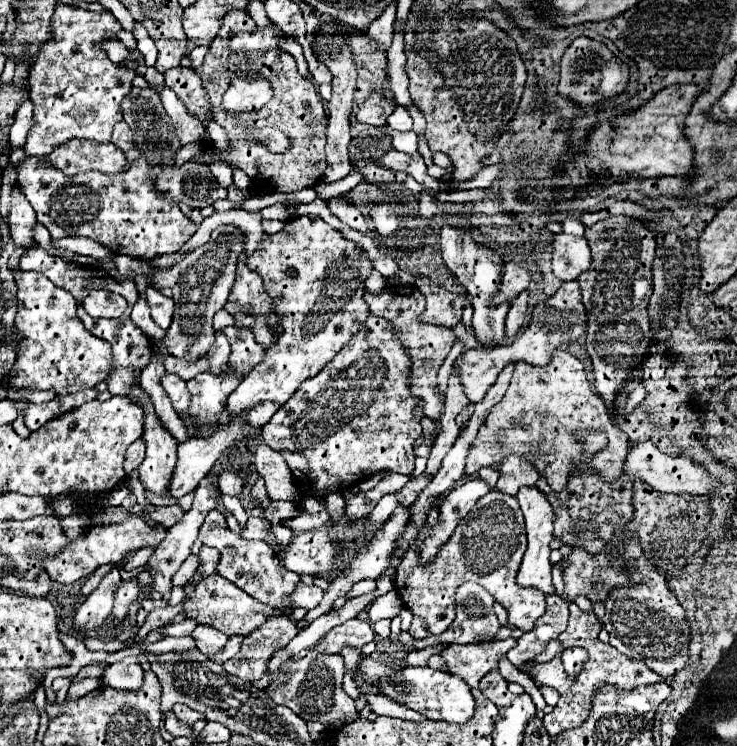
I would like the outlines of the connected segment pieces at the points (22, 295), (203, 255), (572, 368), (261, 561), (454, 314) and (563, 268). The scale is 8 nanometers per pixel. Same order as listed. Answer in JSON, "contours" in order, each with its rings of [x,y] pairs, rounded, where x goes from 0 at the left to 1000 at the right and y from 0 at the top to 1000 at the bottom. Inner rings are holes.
{"contours":[[[[19,362],[19,373],[24,381],[24,408],[22,408],[22,426],[19,437],[24,448],[30,450],[22,472],[22,485],[11,499],[11,517],[16,520],[33,520],[33,523],[76,523],[81,531],[95,525],[109,525],[117,520],[125,520],[128,515],[144,509],[149,493],[152,493],[152,469],[149,461],[125,450],[103,424],[103,399],[79,383],[73,383],[68,375],[60,373],[54,365],[41,362]]],[[[320,300],[299,303],[288,311],[285,322],[277,330],[258,338],[247,351],[236,354],[233,359],[225,359],[225,362],[204,359],[201,365],[204,383],[212,383],[212,386],[231,383],[236,391],[233,402],[239,405],[239,418],[236,418],[233,437],[225,442],[225,450],[223,450],[228,475],[247,480],[252,485],[266,485],[290,461],[293,445],[288,440],[288,426],[296,416],[304,413],[307,399],[315,389],[323,343],[328,340],[328,322],[331,322],[331,314]]],[[[754,469],[754,477],[746,488],[723,492],[712,485],[701,485],[692,517],[684,534],[662,552],[646,590],[640,592],[638,609],[632,614],[632,635],[643,635],[654,625],[670,625],[684,611],[700,606],[716,611],[719,603],[730,606],[733,614],[722,617],[735,638],[744,641],[744,649],[752,660],[760,660],[771,651],[773,641],[784,635],[806,635],[814,643],[830,649],[844,638],[844,619],[849,614],[852,584],[833,571],[820,536],[803,525],[792,488],[773,472]],[[787,579],[822,579],[822,601],[798,609]]],[[[285,684],[285,689],[280,689],[280,697],[271,708],[271,727],[288,735],[296,735],[301,748],[299,756],[293,761],[293,767],[304,775],[309,775],[315,783],[320,783],[323,788],[328,788],[331,794],[336,794],[339,799],[345,799],[347,804],[366,810],[372,815],[380,815],[385,823],[393,823],[393,807],[383,799],[388,799],[391,794],[396,794],[404,780],[407,772],[388,764],[385,759],[380,759],[380,751],[374,748],[372,737],[355,727],[355,724],[331,724],[326,716],[315,713],[307,705],[304,689],[296,684]]],[[[567,370],[564,373],[567,389],[578,397],[581,410],[570,421],[573,432],[583,434],[602,434],[602,437],[619,437],[627,429],[627,413],[630,399],[624,394],[613,394],[592,381],[586,381],[581,373]]],[[[754,314],[749,332],[749,365],[760,375],[782,375],[801,357],[803,343],[792,319]]]]}

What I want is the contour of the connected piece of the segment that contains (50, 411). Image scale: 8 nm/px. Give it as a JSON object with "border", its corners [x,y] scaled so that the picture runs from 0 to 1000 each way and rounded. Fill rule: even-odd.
{"border":[[[73,534],[62,542],[41,542],[35,547],[35,571],[38,571],[38,576],[52,576],[65,563],[71,563],[92,550],[98,550],[98,534]]]}

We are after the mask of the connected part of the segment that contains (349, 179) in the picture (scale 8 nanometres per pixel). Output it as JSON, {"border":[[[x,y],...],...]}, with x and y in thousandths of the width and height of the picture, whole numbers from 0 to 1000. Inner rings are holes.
{"border":[[[476,229],[468,239],[450,244],[450,247],[442,247],[442,244],[434,244],[434,249],[429,252],[434,265],[437,268],[448,268],[448,265],[460,264],[461,261],[474,257],[480,253],[491,241],[495,241],[495,236],[486,229]]]}

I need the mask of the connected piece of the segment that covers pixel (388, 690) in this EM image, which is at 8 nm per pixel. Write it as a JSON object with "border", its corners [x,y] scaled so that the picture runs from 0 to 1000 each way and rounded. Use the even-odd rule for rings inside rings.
{"border":[[[494,885],[488,890],[488,903],[497,914],[513,917],[521,930],[526,930],[535,941],[548,944],[570,957],[575,957],[581,965],[602,965],[602,968],[632,968],[643,957],[643,933],[638,930],[638,922],[627,909],[600,901],[600,898],[586,898],[581,893],[573,895],[551,895],[545,898],[532,898],[521,887],[505,887]]]}

